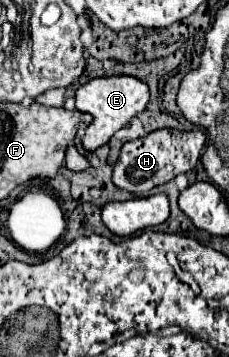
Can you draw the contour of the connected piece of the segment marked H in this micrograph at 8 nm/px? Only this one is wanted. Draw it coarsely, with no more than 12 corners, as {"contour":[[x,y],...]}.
{"contour":[[160,128],[122,146],[112,180],[148,192],[200,160],[206,132]]}

